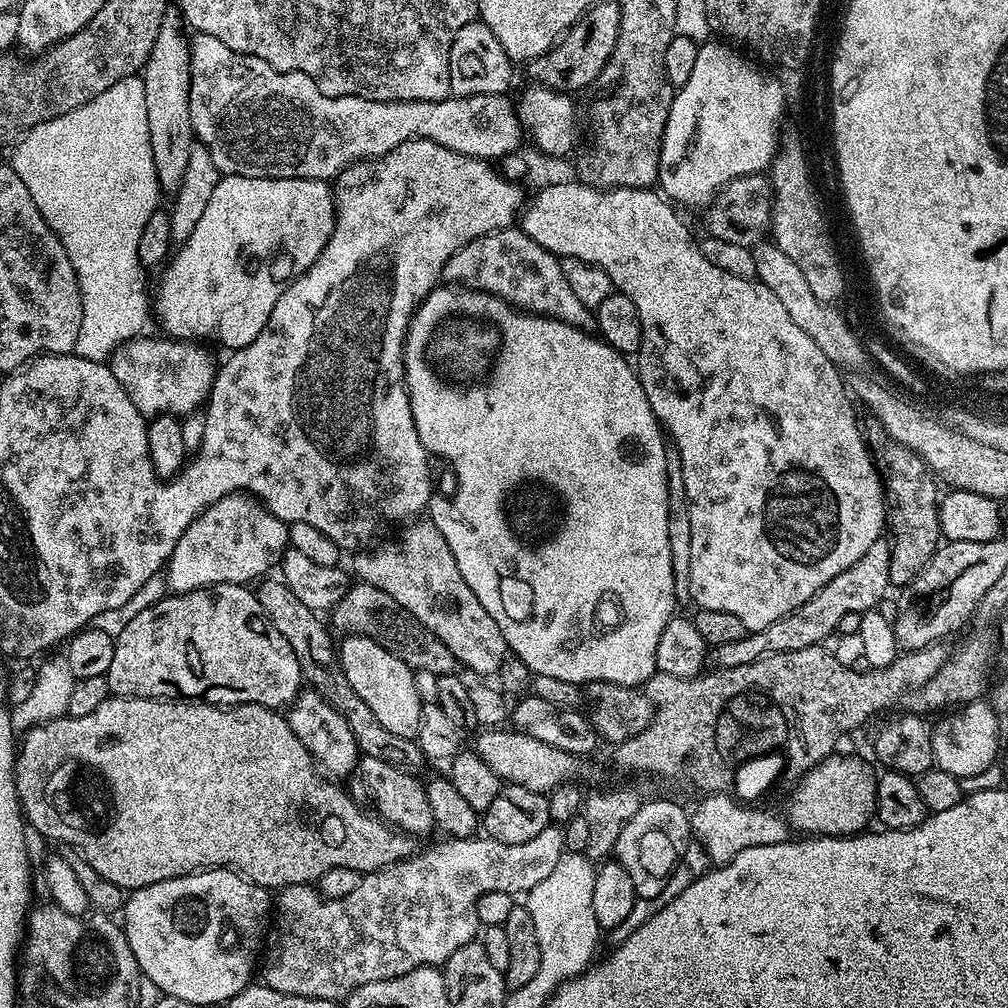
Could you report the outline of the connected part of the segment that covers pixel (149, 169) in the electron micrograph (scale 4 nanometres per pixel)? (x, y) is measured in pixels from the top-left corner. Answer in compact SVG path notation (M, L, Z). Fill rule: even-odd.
M139 75L124 77L114 82L108 90L103 91L92 101L86 102L80 109L71 110L70 113L62 114L60 117L50 118L49 121L43 121L21 137L11 152L12 168L18 174L18 178L22 178L26 190L30 190L30 198L34 198L34 206L38 206L38 214L42 214L46 226L50 226L53 234L60 237L62 246L70 258L70 266L74 266L74 274L78 278L78 290L82 298L82 326L74 349L75 355L101 362L107 361L112 353L122 347L127 340L141 335L140 327L144 324L144 276L146 272L141 268L138 258L138 237L141 236L142 226L146 226L150 214L154 214L161 207L162 193L154 170L154 154L150 150L150 126L146 122L146 90L143 79Z

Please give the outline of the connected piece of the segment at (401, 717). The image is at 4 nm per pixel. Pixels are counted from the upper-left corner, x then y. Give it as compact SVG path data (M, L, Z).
M345 635L341 640L344 641L338 644L338 667L354 694L370 706L370 714L374 714L390 734L415 740L421 706L418 686L414 686L416 672L408 668L402 658L394 658L390 650L382 650L382 646L370 638Z

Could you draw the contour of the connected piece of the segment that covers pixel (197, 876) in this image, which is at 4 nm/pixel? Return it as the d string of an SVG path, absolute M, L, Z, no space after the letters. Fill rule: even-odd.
M209 868L207 870L193 872L191 876L175 876L169 880L154 882L145 888L137 888L129 891L122 909L122 917L124 916L124 920L122 919L122 931L136 959L139 975L154 982L158 991L163 995L173 996L182 1002L190 1002L193 1006L200 1006L200 1004L223 1005L230 998L234 998L234 994L238 994L242 989L248 987L250 981L253 979L252 967L255 964L257 967L258 953L261 951L262 941L266 936L266 921L269 919L270 909L273 907L273 904L274 900L270 895L269 889L251 884L249 880L244 879L238 872L226 868Z

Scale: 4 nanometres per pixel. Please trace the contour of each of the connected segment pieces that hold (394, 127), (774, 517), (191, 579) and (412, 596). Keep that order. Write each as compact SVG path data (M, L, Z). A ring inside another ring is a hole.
M196 32L190 40L192 49L192 77L190 78L190 122L193 137L206 146L210 158L214 158L214 166L225 176L245 176L246 178L294 178L295 180L335 181L343 168L348 168L358 160L374 160L384 156L390 150L402 146L407 140L429 140L438 142L438 146L446 146L446 150L454 150L459 156L473 156L489 162L499 161L510 152L521 147L522 125L520 115L516 113L516 104L508 101L504 94L474 94L473 96L451 95L447 100L434 102L418 102L417 100L367 100L361 96L327 96L318 90L315 80L311 80L301 72L279 72L274 66L262 62L262 58L247 56L241 52L230 50L226 42L218 42L218 38L210 38L210 34Z
M573 182L539 189L533 196L536 197L527 201L522 212L524 233L534 238L538 246L550 250L556 256L573 256L587 264L597 264L606 270L606 274L610 274L613 289L629 296L634 306L638 306L642 340L634 367L642 382L642 390L646 390L646 398L654 410L656 421L666 433L671 447L680 456L682 478L686 482L686 498L690 510L690 600L693 600L696 608L726 610L726 614L735 614L749 632L766 630L770 622L778 622L778 618L790 614L790 610L814 598L814 594L818 594L818 590L826 586L830 578L854 566L854 562L858 562L858 558L862 558L862 554L866 554L866 550L870 550L870 546L881 539L886 528L886 493L882 476L868 451L868 441L862 435L861 421L856 421L846 380L840 377L843 376L841 369L832 364L830 358L826 358L826 354L818 350L817 344L795 324L782 302L778 302L774 290L757 279L747 280L726 274L726 270L718 270L714 262L707 260L697 237L688 233L687 226L675 212L677 209L659 191L646 188L592 188L589 184Z
M232 493L208 505L183 532L164 568L167 589L177 594L193 592L208 585L253 583L269 573L267 571L270 566L273 567L277 563L278 557L288 545L288 527L284 521L270 514L253 497L243 493Z
M420 518L405 528L408 529L401 534L400 540L394 541L393 544L384 544L381 548L373 547L357 555L361 555L356 560L356 572L360 575L357 577L363 583L378 586L378 590L390 594L390 598L394 598L398 606L402 606L418 622L422 622L422 626L433 632L447 646L450 654L454 654L457 665L464 667L465 664L470 671L480 675L477 677L491 677L498 672L505 656L510 652L502 630L498 630L498 622L494 622L494 618L486 614L486 606L482 606L482 602L474 598L474 590L470 590L462 574L458 574L458 562L454 562L454 554L450 554L450 546L446 546L446 538L442 538L438 526L434 526L431 519Z

